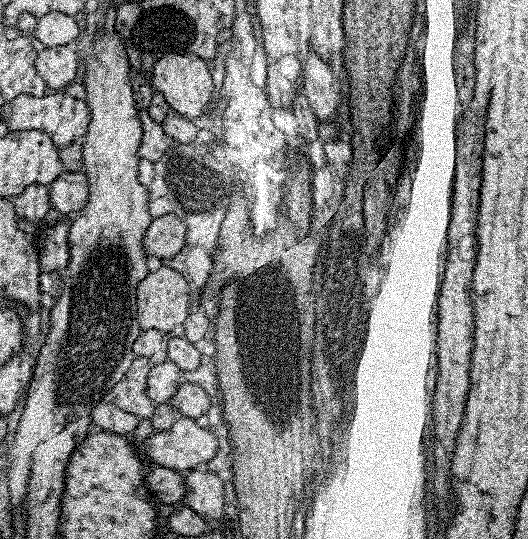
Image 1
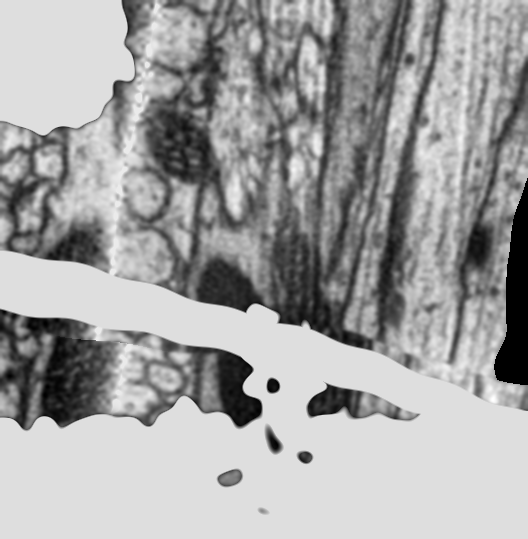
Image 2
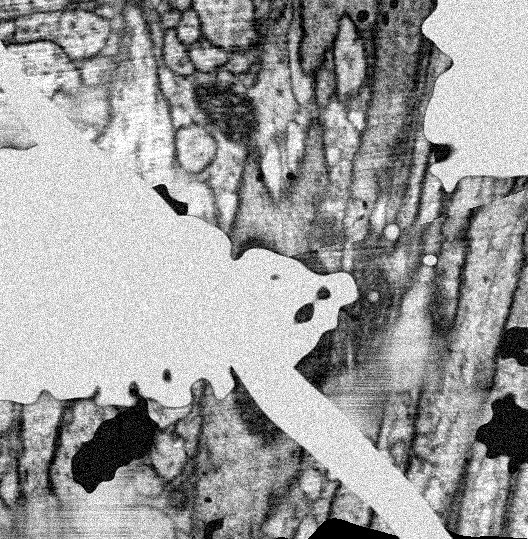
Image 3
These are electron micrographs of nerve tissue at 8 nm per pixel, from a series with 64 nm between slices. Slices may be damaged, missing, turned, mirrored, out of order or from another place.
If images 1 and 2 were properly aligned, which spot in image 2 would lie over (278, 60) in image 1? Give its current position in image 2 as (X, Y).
(274, 22)

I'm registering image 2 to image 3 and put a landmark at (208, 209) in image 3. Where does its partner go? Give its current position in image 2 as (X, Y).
(167, 251)

